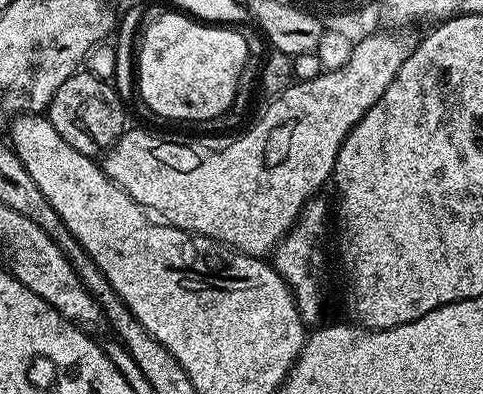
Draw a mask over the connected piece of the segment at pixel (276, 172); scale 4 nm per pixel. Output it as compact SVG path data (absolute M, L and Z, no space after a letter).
M407 30L383 31L387 32L375 32L372 36L365 37L364 40L356 39L349 54L349 62L345 62L343 68L324 70L317 78L300 80L291 84L283 92L278 93L272 99L275 101L264 110L263 117L244 136L236 135L234 137L236 140L232 144L227 144L224 148L219 148L214 152L213 149L206 148L203 144L182 144L179 140L170 140L167 136L158 136L155 132L146 132L143 128L134 128L134 126L131 126L124 131L118 142L106 149L105 155L101 160L101 167L104 174L111 180L114 180L115 183L120 184L125 190L125 194L129 194L129 198L136 200L143 209L150 210L156 217L162 218L166 223L173 225L173 227L181 228L183 231L197 236L206 236L212 241L218 242L220 245L226 246L234 251L244 252L246 256L266 257L274 249L275 245L290 232L295 221L299 219L299 215L303 213L303 207L306 206L308 200L312 199L318 193L315 191L326 180L328 183L332 179L335 171L335 163L337 162L337 154L341 150L341 142L345 142L345 138L353 130L353 126L357 126L357 122L361 122L361 118L374 106L377 98L381 98L381 94L385 94L389 82L393 82L393 78L397 78L397 70L401 70L405 58L409 58L409 54L415 49L417 43L416 37L411 37L407 33Z

